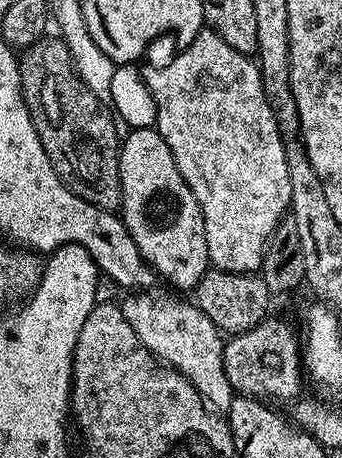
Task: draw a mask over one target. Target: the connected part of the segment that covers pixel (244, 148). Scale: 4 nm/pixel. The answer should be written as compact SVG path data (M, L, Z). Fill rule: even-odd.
M203 28L195 36L195 40L191 40L191 44L181 46L178 49L167 68L150 69L145 74L145 83L151 88L157 105L155 129L161 133L163 140L167 140L167 148L171 148L171 156L175 156L175 164L179 168L183 180L187 180L187 188L191 188L191 192L203 212L203 228L205 229L210 263L218 270L226 270L236 274L251 274L260 271L261 261L265 255L265 245L269 243L271 232L275 232L275 228L281 223L282 218L290 213L289 201L291 200L291 180L287 176L285 139L282 138L277 127L269 98L263 92L260 65L250 55L235 52L235 48L231 48L231 44L227 44L227 40L223 40L213 30Z

